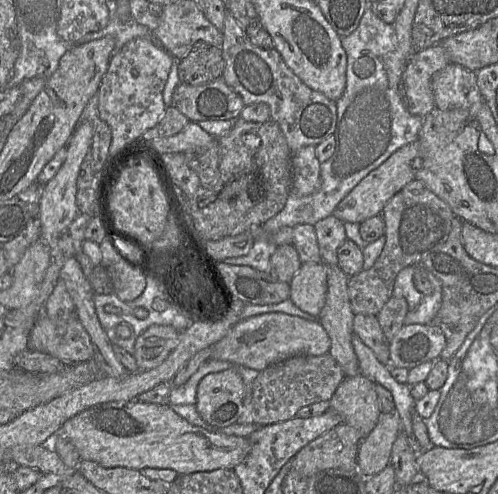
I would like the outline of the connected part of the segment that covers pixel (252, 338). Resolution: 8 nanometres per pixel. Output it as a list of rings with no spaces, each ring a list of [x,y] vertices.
[[[273,312],[240,320],[220,341],[212,346],[211,358],[228,361],[257,371],[297,355],[321,356],[328,354],[329,336],[318,321]]]

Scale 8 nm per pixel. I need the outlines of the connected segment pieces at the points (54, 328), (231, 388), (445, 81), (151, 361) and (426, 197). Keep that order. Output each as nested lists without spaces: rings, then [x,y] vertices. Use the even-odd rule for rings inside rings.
[[[45,314],[36,321],[27,349],[48,354],[67,365],[89,361],[94,355],[90,336],[78,319],[56,323]]]
[[[232,367],[206,375],[199,383],[196,408],[210,425],[226,427],[238,422],[243,413],[244,383]]]
[[[450,63],[431,80],[435,109],[446,111],[471,107],[481,99],[476,72]]]
[[[151,325],[135,341],[134,355],[140,371],[151,370],[176,348],[180,332],[170,325]]]
[[[413,179],[397,192],[384,206],[381,216],[385,223],[385,244],[374,264],[366,270],[348,278],[349,301],[354,314],[376,316],[386,302],[392,297],[395,279],[405,267],[421,265],[421,261],[447,238],[455,217],[449,205],[430,191],[425,184]]]

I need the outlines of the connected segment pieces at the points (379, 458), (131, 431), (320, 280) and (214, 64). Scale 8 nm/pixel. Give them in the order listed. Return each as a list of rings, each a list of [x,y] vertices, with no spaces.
[[[396,411],[381,414],[375,428],[362,439],[357,450],[357,470],[365,478],[374,476],[390,465],[392,446],[401,432]]]
[[[138,400],[112,401],[92,406],[68,419],[61,426],[58,434],[66,437],[69,441],[72,442],[72,444],[76,447],[81,460],[93,461],[106,468],[125,467],[138,471],[142,471],[145,468],[172,469],[176,471],[179,475],[186,475],[195,472],[213,471],[216,469],[233,469],[236,465],[238,465],[246,458],[250,451],[250,443],[248,438],[246,437],[209,432],[202,427],[194,426],[187,422],[184,418],[173,411],[169,405],[144,403]]]
[[[303,263],[290,281],[289,299],[302,311],[317,318],[327,295],[327,265]]]
[[[197,41],[186,55],[178,60],[180,83],[192,86],[221,78],[225,67],[221,47]]]

